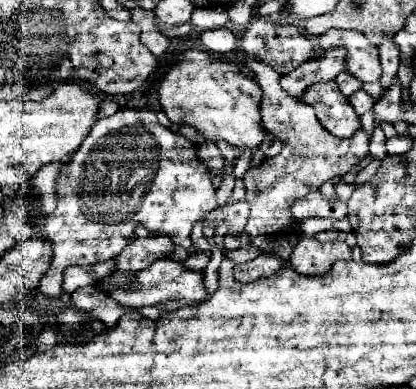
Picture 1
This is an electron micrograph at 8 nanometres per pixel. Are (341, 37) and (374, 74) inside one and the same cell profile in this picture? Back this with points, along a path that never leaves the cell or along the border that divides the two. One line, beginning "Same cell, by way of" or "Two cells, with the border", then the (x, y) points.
Same cell, by way of (357, 55)

